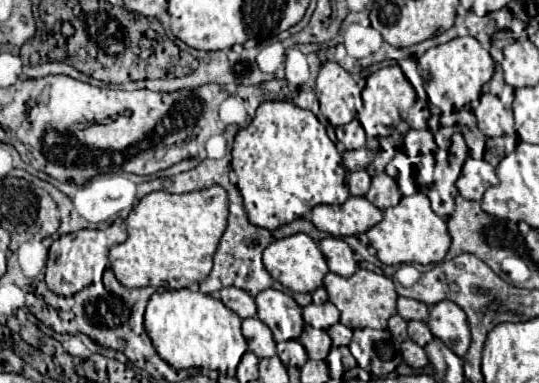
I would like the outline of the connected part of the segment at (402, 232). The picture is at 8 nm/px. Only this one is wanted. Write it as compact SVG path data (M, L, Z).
M416 192L412 196L404 196L398 206L386 208L382 222L372 226L366 232L370 244L376 250L376 256L386 266L406 264L406 262L418 262L418 264L436 264L444 260L448 248L450 248L450 234L446 228L446 222L436 216L430 208L430 200Z

